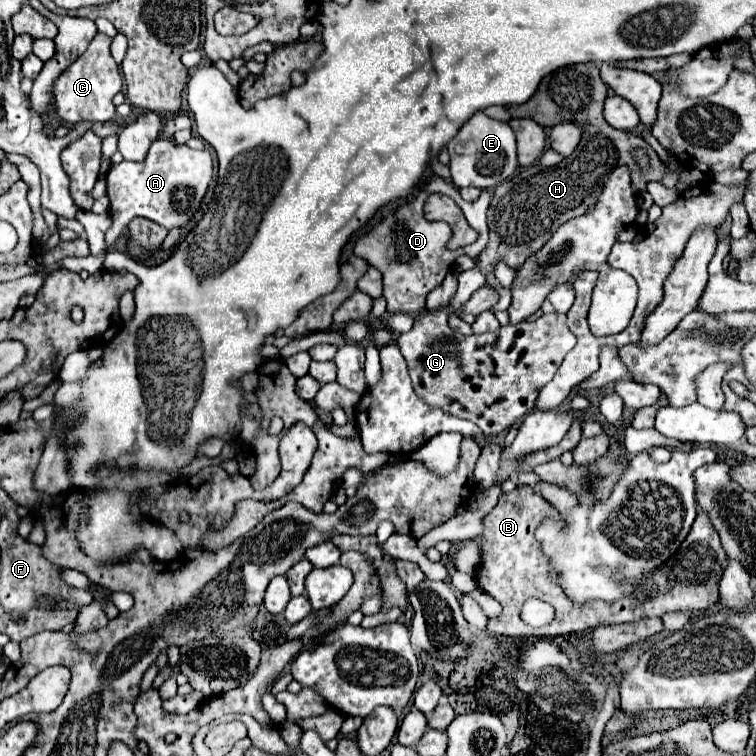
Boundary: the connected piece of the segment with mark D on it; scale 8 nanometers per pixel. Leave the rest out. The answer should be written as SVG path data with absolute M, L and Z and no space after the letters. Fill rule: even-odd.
M432 175L430 181L404 205L400 207L386 207L382 211L380 221L364 235L360 235L356 239L356 247L354 247L354 255L362 257L368 261L368 265L376 267L382 277L384 277L384 299L388 301L388 313L410 313L416 315L424 309L424 301L426 295L442 283L442 279L446 277L446 273L454 267L454 261L458 255L466 253L470 257L476 257L490 239L488 233L488 223L486 223L486 213L490 207L490 193L482 191L480 199L474 203L468 203L460 197L458 189L444 181L440 175ZM432 193L444 193L448 197L452 197L456 201L458 207L462 207L462 213L466 215L466 221L470 223L470 227L474 227L480 237L476 243L456 249L456 251L448 251L448 241L450 241L450 227L442 221L426 221L422 215L422 205L426 201L428 195Z

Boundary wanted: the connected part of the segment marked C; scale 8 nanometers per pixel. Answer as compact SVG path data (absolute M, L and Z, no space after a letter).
M96 33L90 41L86 53L82 53L56 81L54 81L54 109L64 119L66 125L76 121L98 121L106 123L114 117L116 109L112 97L122 91L122 75L118 63L110 55L112 39L108 35Z

